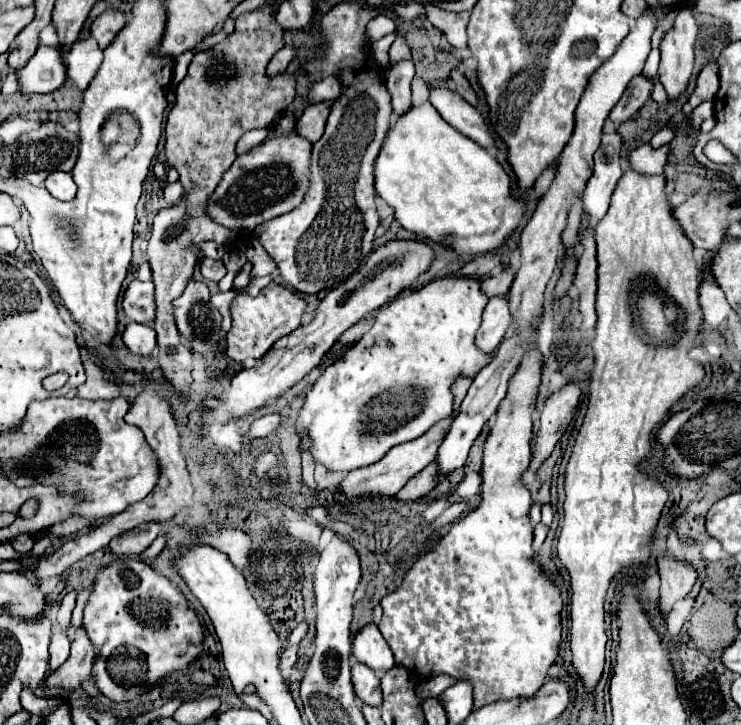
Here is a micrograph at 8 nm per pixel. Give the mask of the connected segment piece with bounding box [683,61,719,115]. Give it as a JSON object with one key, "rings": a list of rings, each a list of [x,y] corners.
{"rings":[[[711,61],[711,63],[707,63],[707,65],[701,69],[701,73],[699,73],[699,77],[697,77],[697,85],[695,85],[689,101],[683,105],[683,111],[685,111],[687,115],[691,115],[691,111],[693,111],[699,103],[711,101],[711,99],[715,97],[717,89],[719,89],[717,63]]]}

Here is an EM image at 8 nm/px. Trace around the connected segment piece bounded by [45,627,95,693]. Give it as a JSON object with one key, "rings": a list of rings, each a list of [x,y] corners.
{"rings":[[[79,627],[75,641],[71,645],[71,655],[69,659],[46,678],[46,685],[57,687],[63,693],[73,693],[85,679],[91,675],[91,665],[93,665],[93,645],[87,639],[85,631]]]}

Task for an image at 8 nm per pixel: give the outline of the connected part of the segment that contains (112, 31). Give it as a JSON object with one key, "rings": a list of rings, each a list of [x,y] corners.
{"rings":[[[107,9],[105,13],[101,13],[93,21],[91,35],[97,39],[101,49],[105,49],[113,41],[113,37],[117,37],[117,33],[119,33],[119,29],[123,29],[125,21],[127,21],[125,15],[121,11],[117,11],[117,9]]]}

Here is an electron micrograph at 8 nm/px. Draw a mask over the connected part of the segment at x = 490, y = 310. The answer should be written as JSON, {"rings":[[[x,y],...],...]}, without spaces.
{"rings":[[[507,295],[491,297],[484,309],[481,327],[475,337],[475,345],[483,353],[493,355],[499,343],[503,341],[509,325],[511,325],[511,309],[507,307]]]}

